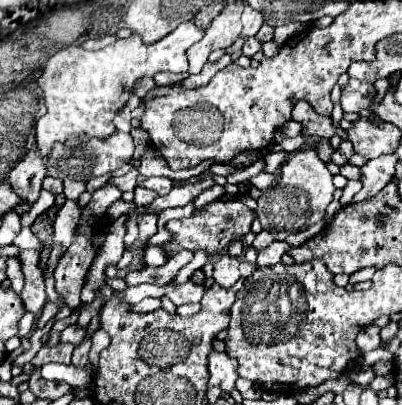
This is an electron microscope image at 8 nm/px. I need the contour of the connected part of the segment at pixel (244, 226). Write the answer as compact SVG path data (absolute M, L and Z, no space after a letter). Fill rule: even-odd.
M220 199L220 201L208 203L200 209L194 209L194 213L186 219L172 219L166 223L166 229L172 233L172 243L166 243L162 251L166 253L166 257L174 257L182 249L190 249L190 251L202 249L208 255L216 255L224 251L232 241L242 239L250 231L252 219L254 219L254 211L250 211L238 199L226 199L226 201Z

